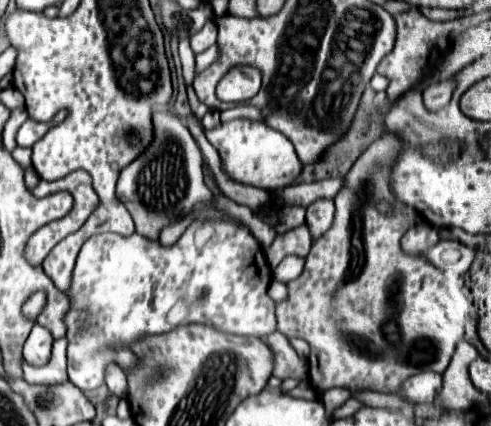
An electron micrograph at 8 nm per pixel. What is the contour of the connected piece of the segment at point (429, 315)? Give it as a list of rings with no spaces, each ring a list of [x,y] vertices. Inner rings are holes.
[[[384,130],[384,134],[354,162],[344,178],[342,190],[334,198],[336,216],[330,232],[326,232],[318,244],[312,244],[304,272],[286,284],[288,296],[276,304],[276,330],[288,340],[302,338],[310,346],[310,384],[316,392],[324,392],[334,386],[348,388],[350,392],[390,392],[390,388],[398,388],[402,380],[418,372],[434,370],[442,374],[450,364],[456,342],[464,338],[468,306],[464,304],[462,308],[448,294],[446,280],[438,268],[422,256],[406,254],[400,244],[402,236],[414,226],[414,220],[418,220],[416,210],[396,200],[390,186],[392,168],[404,148],[406,142],[398,134]],[[380,202],[388,202],[392,212],[382,214],[376,208]]]

